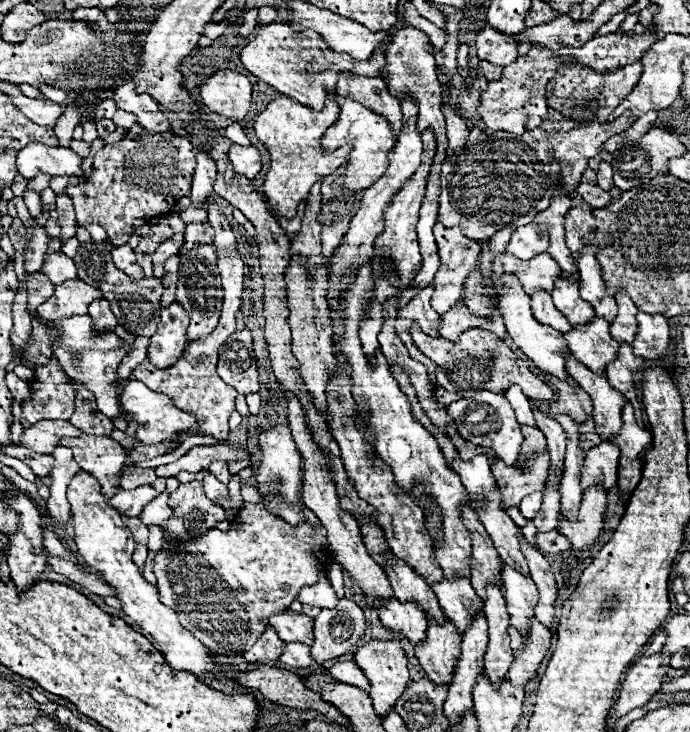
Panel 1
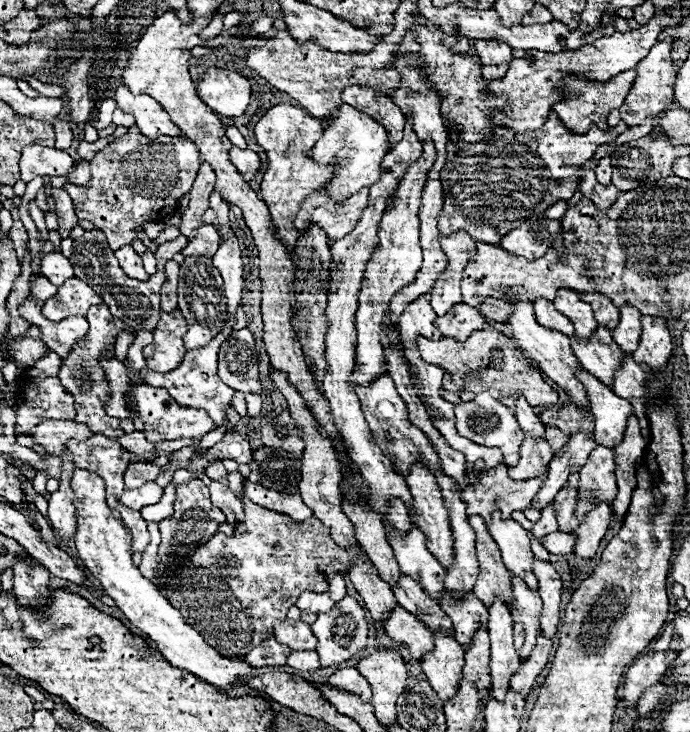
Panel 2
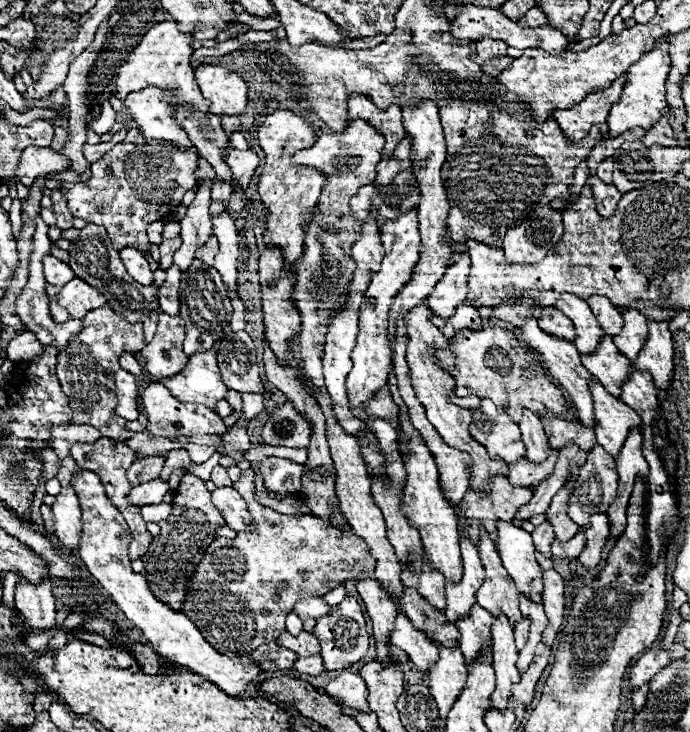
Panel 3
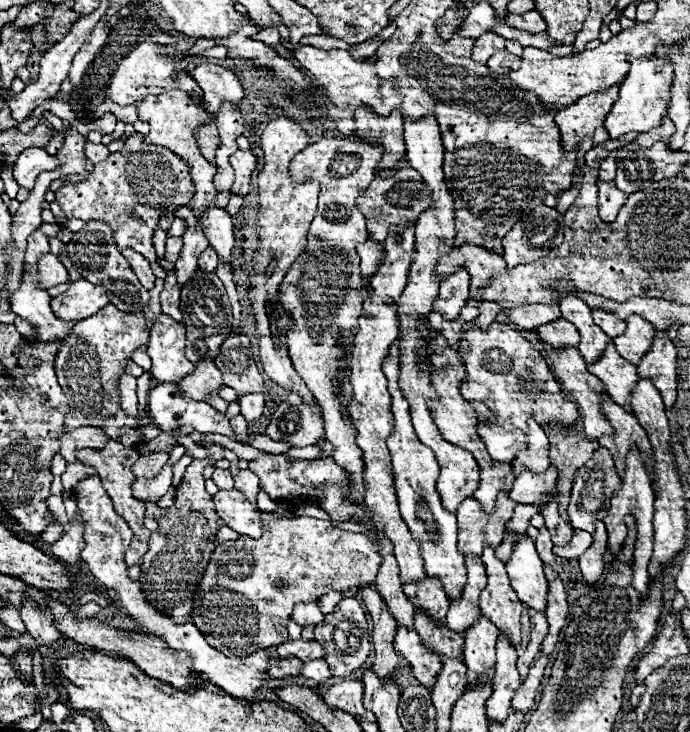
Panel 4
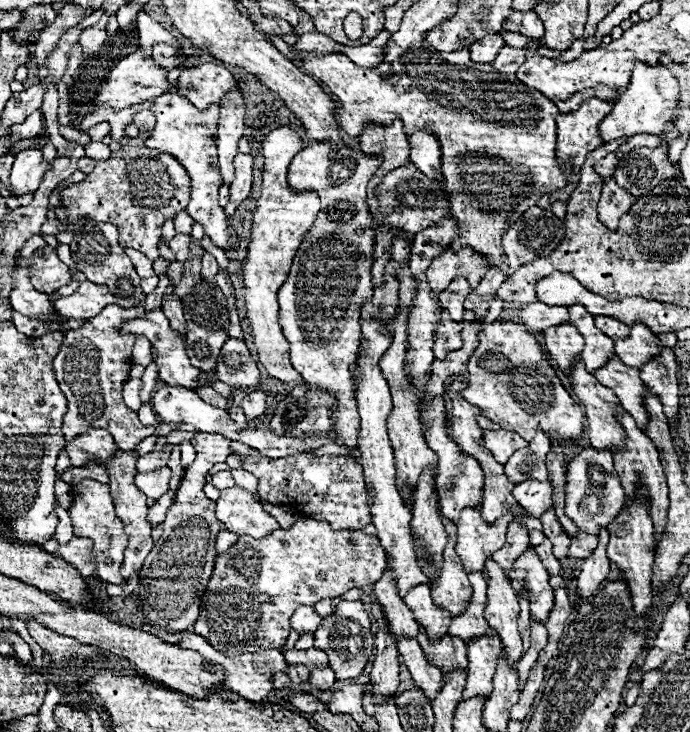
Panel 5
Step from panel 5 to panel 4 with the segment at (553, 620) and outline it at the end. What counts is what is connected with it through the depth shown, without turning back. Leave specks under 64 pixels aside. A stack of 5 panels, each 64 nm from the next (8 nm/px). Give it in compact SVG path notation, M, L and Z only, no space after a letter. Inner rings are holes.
M560 580L550 582L550 590L548 590L548 608L546 608L546 620L548 620L548 636L542 642L542 652L546 656L552 654L556 642L558 642L558 634L564 626L568 618L568 602L566 602L566 590L562 586Z

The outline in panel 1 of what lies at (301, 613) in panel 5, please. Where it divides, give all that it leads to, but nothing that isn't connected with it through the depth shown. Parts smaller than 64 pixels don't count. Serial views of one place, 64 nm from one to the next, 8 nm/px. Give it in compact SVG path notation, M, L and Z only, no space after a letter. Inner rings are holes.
M322 576L318 584L302 588L298 594L298 600L304 606L312 606L312 608L334 608L338 604L334 588L330 586L326 576Z

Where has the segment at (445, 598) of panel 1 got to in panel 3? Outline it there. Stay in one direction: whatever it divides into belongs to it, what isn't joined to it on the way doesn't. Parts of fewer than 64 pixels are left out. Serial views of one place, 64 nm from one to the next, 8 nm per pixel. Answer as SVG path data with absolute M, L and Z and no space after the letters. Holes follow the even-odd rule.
M474 604L472 612L458 622L458 630L460 630L460 650L464 654L466 660L476 658L480 652L490 650L492 646L492 620L494 616L490 612L486 612L484 608L480 608L478 604Z

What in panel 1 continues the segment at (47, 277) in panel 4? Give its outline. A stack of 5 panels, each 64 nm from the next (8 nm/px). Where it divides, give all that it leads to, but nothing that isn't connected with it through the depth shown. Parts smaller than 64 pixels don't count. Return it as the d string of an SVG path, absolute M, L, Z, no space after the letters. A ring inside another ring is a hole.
M54 252L54 254L44 256L42 274L46 274L52 284L62 284L64 280L76 278L76 266L72 258L64 256L62 252Z

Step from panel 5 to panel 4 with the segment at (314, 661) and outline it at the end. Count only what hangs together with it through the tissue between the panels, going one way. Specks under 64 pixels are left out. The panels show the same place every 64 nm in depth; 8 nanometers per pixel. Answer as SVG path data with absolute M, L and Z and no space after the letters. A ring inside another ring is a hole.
M286 640L276 648L280 656L296 656L298 660L318 660L324 658L324 646L318 642L302 642L302 640Z

